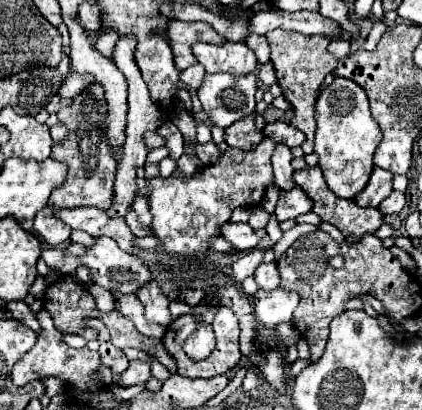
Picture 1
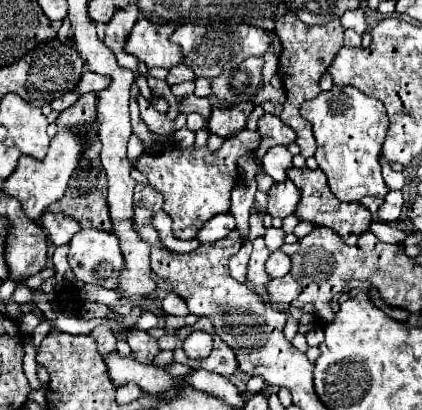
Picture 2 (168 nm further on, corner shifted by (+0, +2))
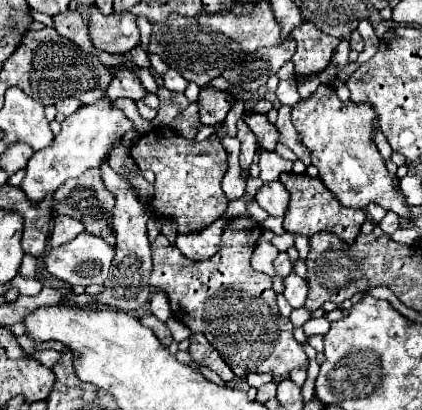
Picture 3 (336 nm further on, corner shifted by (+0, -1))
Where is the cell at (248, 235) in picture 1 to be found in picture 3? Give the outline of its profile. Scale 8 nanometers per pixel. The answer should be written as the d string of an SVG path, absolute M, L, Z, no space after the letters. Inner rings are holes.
M217 219L213 225L203 229L201 233L189 233L189 235L177 235L177 247L181 253L193 261L205 261L211 259L221 245L221 233L227 219Z

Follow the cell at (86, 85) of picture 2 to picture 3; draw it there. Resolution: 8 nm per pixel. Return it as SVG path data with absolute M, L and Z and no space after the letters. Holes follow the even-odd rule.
M119 71L113 77L111 85L107 87L105 95L109 99L113 99L113 101L119 99L119 97L127 97L127 99L139 101L139 99L143 99L147 95L147 91L145 91L145 87L141 85L141 81L139 81L139 77L135 73L131 73L131 71Z

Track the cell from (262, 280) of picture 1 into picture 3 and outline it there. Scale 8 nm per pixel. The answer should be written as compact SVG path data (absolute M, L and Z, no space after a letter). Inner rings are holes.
M279 253L279 257L275 259L275 271L279 277L287 277L291 273L291 261L287 257L287 253Z

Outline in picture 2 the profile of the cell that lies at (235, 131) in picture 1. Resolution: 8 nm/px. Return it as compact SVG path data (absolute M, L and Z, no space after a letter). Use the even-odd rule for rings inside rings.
M239 104L233 108L221 108L221 106L213 106L213 114L209 120L209 132L217 134L221 138L229 138L233 134L239 134L241 130L245 130L247 120L253 112L253 104Z

